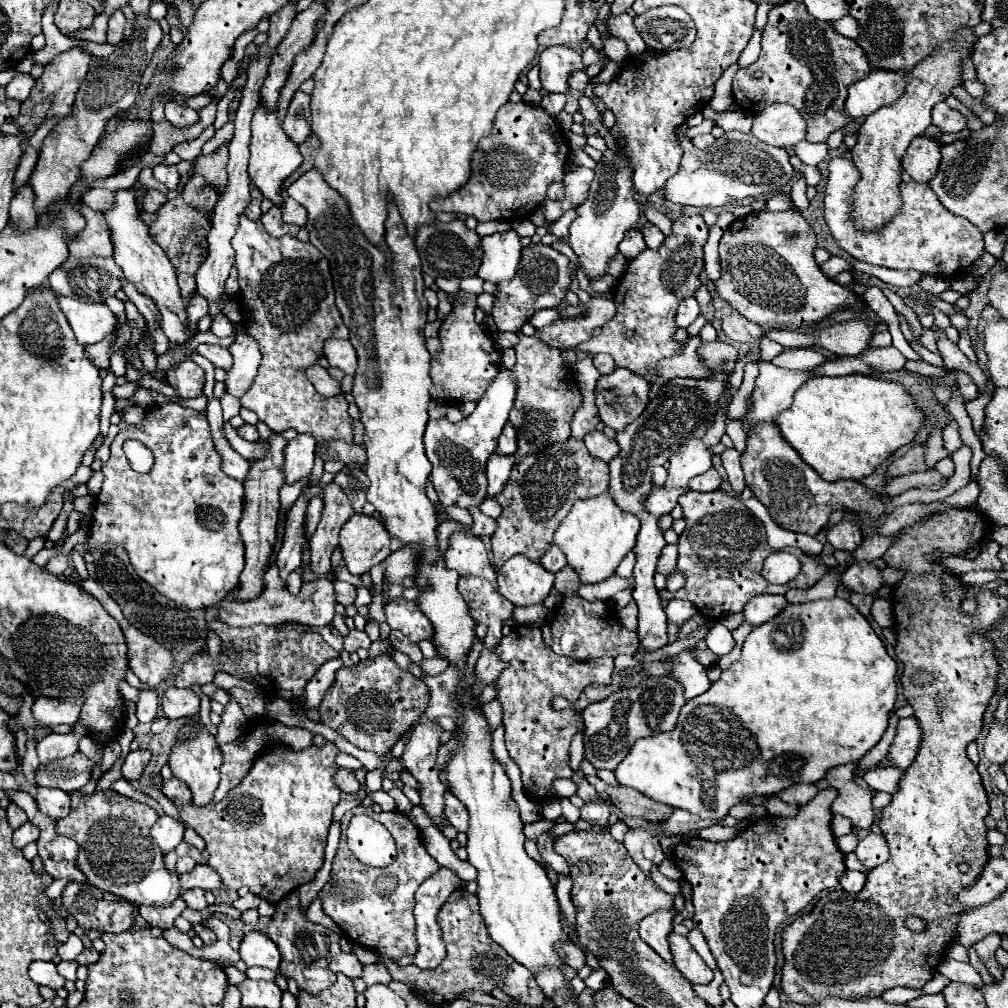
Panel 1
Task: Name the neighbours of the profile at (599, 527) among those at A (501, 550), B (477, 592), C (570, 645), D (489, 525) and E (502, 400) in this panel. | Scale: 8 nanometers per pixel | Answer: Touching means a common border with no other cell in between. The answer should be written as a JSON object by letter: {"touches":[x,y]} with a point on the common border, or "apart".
{"A":{"touches":[571,508]},"B":"apart","C":{"touches":[576,573]},"D":"apart","E":"apart"}

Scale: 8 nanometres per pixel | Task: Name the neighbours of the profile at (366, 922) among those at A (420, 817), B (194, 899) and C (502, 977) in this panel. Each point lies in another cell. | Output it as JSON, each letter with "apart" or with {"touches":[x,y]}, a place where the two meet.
{"A":{"touches":[413,823]},"B":"apart","C":{"touches":[388,956]}}

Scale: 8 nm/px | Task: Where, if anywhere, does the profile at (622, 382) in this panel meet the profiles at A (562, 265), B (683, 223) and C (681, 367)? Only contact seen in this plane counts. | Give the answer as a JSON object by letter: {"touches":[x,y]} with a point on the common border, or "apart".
{"A":"apart","B":{"touches":[635,373]},"C":{"touches":[649,392]}}

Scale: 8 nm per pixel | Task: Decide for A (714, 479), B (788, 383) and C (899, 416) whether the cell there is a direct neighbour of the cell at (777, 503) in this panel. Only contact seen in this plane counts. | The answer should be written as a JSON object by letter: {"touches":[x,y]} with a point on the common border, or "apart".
{"A":"apart","B":{"touches":[758,426]},"C":{"touches":[807,463]}}

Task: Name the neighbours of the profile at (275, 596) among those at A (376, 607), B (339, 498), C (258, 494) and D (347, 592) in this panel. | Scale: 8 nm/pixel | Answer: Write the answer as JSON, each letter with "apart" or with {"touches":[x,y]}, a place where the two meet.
{"A":"apart","B":{"touches":[322,578]},"C":{"touches":[260,589]},"D":{"touches":[333,591]}}

